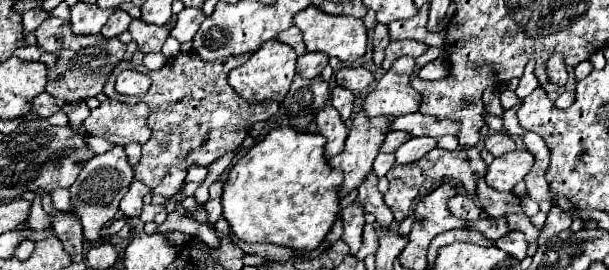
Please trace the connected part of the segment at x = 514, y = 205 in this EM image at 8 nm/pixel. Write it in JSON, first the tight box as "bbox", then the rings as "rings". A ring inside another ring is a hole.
{"bbox":[477,179,539,243],"rings":[[[485,179],[477,185],[477,199],[479,205],[485,209],[485,213],[491,219],[503,217],[507,221],[509,231],[521,231],[527,237],[527,243],[535,243],[539,239],[539,229],[531,223],[531,219],[525,215],[521,207],[521,199],[513,193],[499,193],[491,189]]]}

